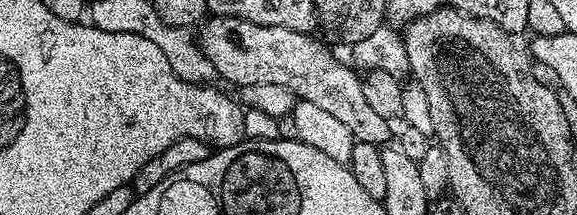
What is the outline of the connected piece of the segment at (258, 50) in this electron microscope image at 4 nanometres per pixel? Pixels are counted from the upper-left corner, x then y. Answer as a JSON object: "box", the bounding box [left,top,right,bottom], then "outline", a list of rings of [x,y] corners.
{"box":[196,17,391,145],"outline":[[[210,17],[201,24],[196,35],[196,42],[202,48],[202,56],[214,67],[214,72],[220,80],[227,79],[235,83],[238,89],[248,85],[284,85],[301,102],[311,103],[336,121],[341,121],[359,143],[376,143],[386,145],[391,142],[391,124],[380,113],[374,112],[370,102],[364,97],[364,89],[359,72],[345,67],[320,40],[314,39],[313,34],[305,35],[299,31],[293,31],[287,27],[269,27],[268,25],[256,25],[252,21],[244,21],[236,17]]]}

